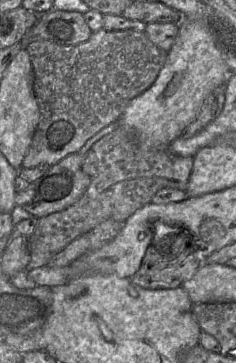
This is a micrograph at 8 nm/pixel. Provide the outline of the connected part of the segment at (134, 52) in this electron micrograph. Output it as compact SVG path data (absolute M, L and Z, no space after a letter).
M104 28L78 45L62 46L47 40L30 40L25 49L34 71L33 89L40 119L21 168L34 168L40 164L53 166L79 152L96 133L117 122L131 100L151 87L168 56L168 51L153 44L143 31L108 31Z

